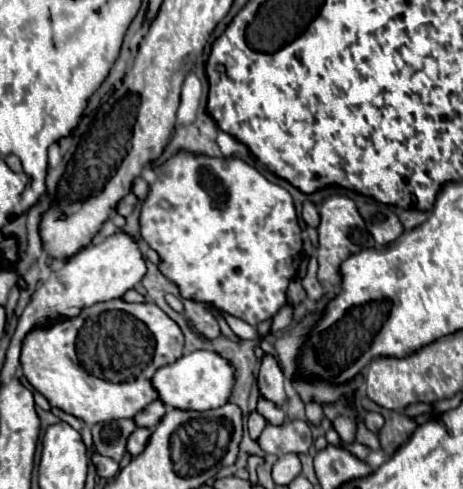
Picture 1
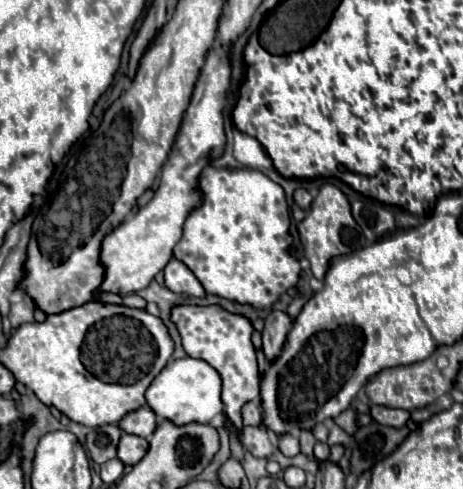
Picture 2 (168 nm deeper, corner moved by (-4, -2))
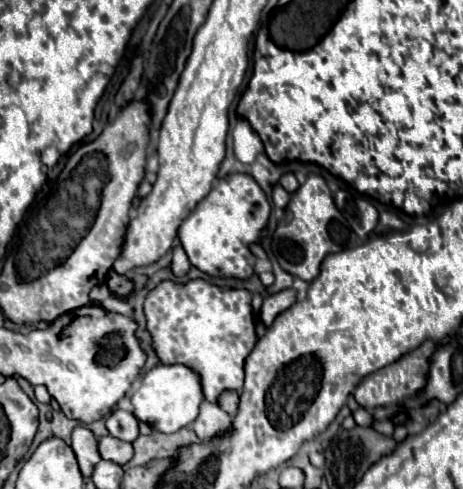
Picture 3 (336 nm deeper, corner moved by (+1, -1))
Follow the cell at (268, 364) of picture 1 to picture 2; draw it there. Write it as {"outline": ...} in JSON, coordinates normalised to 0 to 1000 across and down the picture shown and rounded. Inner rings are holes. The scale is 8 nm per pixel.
{"outline":[[[585,634],[572,650],[568,671],[568,720],[577,724],[577,736],[594,736],[607,724],[607,712],[616,703],[616,687],[629,671],[629,646],[607,634]]]}

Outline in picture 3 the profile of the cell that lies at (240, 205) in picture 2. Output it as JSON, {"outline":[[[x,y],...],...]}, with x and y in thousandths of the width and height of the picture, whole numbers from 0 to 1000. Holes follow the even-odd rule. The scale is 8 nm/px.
{"outline":[[[501,354],[467,366],[458,391],[389,460],[389,501],[397,505],[410,538],[436,558],[479,571],[540,571],[553,558],[549,542],[557,534],[540,513],[540,501],[562,497],[575,481],[583,427],[575,395],[540,358]]]}

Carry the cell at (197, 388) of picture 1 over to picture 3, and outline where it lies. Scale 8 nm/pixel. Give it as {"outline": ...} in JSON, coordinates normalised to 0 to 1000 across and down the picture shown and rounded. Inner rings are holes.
{"outline":[[[350,742],[337,746],[311,767],[302,791],[285,804],[289,849],[346,885],[380,885],[384,877],[419,865],[436,820],[441,820],[441,804],[436,804],[432,767],[415,759],[410,751],[384,746],[384,742],[380,746],[350,746]]]}

